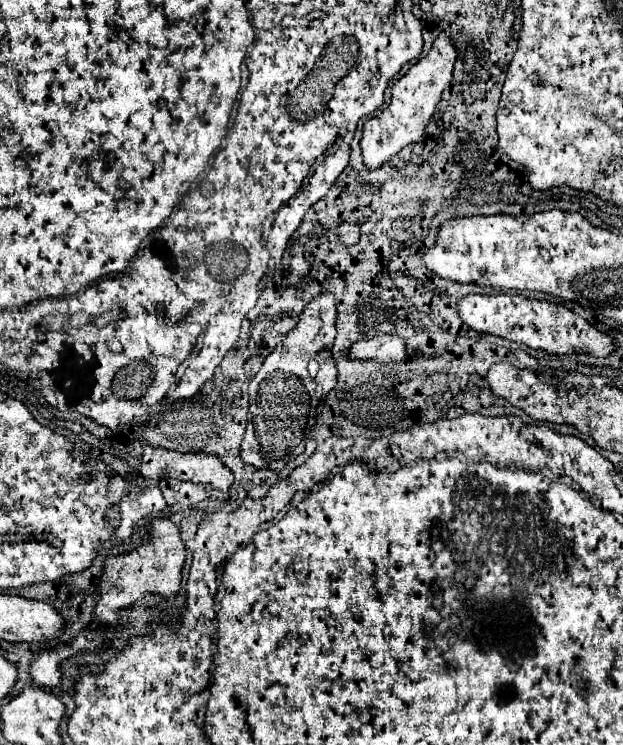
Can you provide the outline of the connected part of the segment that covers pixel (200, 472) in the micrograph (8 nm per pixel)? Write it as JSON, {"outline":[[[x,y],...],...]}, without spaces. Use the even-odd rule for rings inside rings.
{"outline":[[[144,445],[140,473],[146,479],[156,479],[156,481],[164,479],[164,477],[174,477],[174,479],[192,481],[192,483],[208,483],[220,491],[228,491],[230,485],[234,483],[232,471],[220,461],[218,455],[212,455],[212,453],[180,453],[174,449],[164,449],[164,447],[154,447],[154,445]]]}

